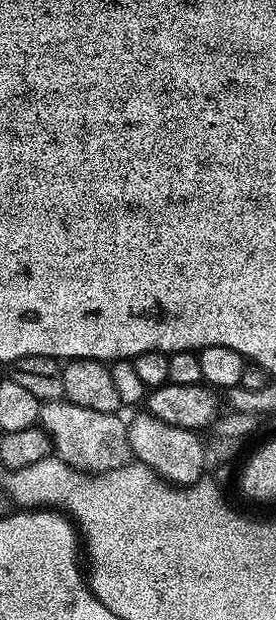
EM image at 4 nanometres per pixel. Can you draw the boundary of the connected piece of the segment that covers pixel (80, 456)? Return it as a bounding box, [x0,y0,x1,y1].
[39,399,133,474]

